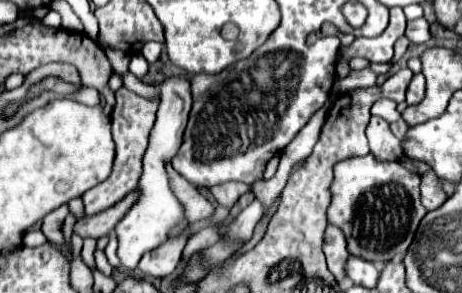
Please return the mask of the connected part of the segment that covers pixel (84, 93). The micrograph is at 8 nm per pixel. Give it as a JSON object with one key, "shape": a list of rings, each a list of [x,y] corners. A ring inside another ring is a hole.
{"shape":[[[84,87],[80,93],[76,93],[76,101],[78,101],[78,103],[84,103],[84,105],[88,105],[88,107],[94,107],[94,105],[100,103],[100,95],[98,95],[98,91],[92,89],[92,87]]]}

